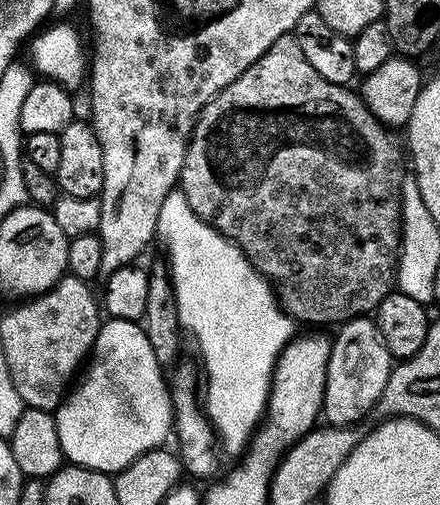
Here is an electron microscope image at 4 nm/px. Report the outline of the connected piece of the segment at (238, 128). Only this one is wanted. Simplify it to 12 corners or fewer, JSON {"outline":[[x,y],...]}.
{"outline":[[275,41],[202,109],[179,189],[298,324],[397,277],[407,172]]}

